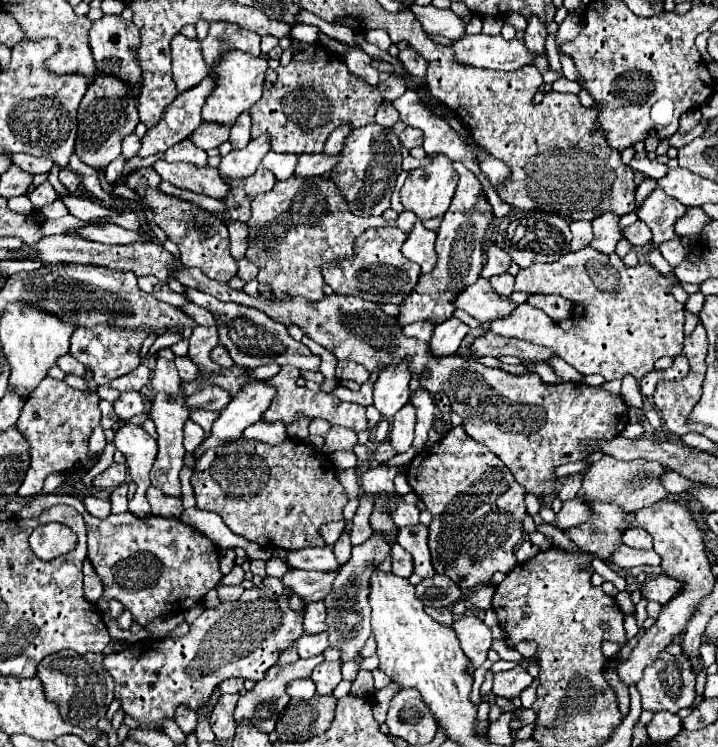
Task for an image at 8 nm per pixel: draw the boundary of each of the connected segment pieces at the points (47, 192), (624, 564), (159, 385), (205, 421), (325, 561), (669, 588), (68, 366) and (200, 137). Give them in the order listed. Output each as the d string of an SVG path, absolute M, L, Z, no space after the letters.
M42 182L40 186L36 186L36 188L28 194L28 198L32 200L34 208L40 208L40 206L44 206L44 204L54 202L54 200L58 198L58 194L54 192L54 188L52 188L50 182Z
M620 546L614 556L612 556L612 566L618 566L618 568L634 568L634 566L660 566L662 564L662 558L654 552L654 550L634 550L634 548L628 548L628 546Z
M158 358L150 384L156 392L166 392L166 394L174 396L178 392L178 386L180 386L180 376L176 370L176 364L172 360Z
M194 410L194 412L190 412L190 420L194 420L198 426L202 426L204 428L204 436L208 436L210 434L210 430L212 430L212 422L216 420L220 416L220 412L212 412L212 410Z
M328 546L290 550L286 556L286 564L296 570L338 570L340 566L334 558L332 548Z
M656 576L656 578L648 580L640 590L646 600L666 604L682 590L682 582L676 578L670 578L670 576Z
M64 354L64 356L60 356L56 364L58 364L58 368L64 370L66 374L76 374L76 376L80 376L80 374L84 374L84 370L86 370L78 360L74 360L72 354Z
M202 122L198 130L190 134L190 138L194 138L194 144L202 150L218 148L222 142L228 140L228 136L230 136L230 126L218 122Z

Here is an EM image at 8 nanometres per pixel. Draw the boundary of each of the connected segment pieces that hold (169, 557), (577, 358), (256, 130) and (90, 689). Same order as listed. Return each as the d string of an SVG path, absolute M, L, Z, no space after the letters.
M38 494L26 502L18 516L36 518L42 514L42 510L46 510L46 506L54 504L68 504L76 508L86 522L88 558L104 582L104 596L96 604L102 610L106 622L110 620L110 598L120 600L132 612L134 622L146 626L156 618L184 612L198 604L222 578L218 566L218 548L212 544L212 540L176 518L134 518L134 514L124 512L98 520L84 510L80 498L68 494Z
M586 246L584 250L570 252L562 256L558 262L552 264L534 264L530 268L520 268L516 276L516 290L524 292L538 292L538 294L560 294L568 300L572 300L572 320L574 326L564 332L558 322L554 322L550 316L546 316L542 310L536 308L518 308L510 318L502 318L498 322L490 324L490 330L494 334L506 336L506 338L520 338L532 344L548 346L552 348L564 362L574 366L580 374L600 374L606 382L618 378L622 380L626 374L634 376L636 380L642 380L644 374L654 370L654 362L660 356L678 356L684 342L684 306L674 300L670 294L670 288L674 282L666 276L662 276L654 266L650 264L638 264L634 268L628 268L618 254L602 254L594 250L592 246Z
M318 42L308 50L294 54L288 66L280 66L278 80L264 84L262 98L250 108L252 138L270 134L274 152L316 154L322 152L330 132L348 122L352 126L366 126L374 122L374 114L382 104L382 94L376 86L356 78L346 64Z
M62 650L46 656L38 664L38 678L44 684L46 698L60 706L64 720L80 728L94 728L102 716L106 716L110 702L114 700L114 680L102 666L104 654L76 654L74 650Z

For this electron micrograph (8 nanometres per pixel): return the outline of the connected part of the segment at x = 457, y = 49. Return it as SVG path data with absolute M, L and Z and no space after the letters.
M500 34L466 36L462 42L454 42L454 54L462 64L492 70L520 70L538 56L526 48L524 40L504 40Z

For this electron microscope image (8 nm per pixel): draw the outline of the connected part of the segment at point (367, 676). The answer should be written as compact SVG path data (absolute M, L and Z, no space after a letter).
M360 670L354 684L352 684L352 690L350 690L350 696L370 696L374 692L374 678L372 678L372 672L368 670Z

